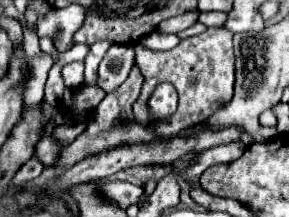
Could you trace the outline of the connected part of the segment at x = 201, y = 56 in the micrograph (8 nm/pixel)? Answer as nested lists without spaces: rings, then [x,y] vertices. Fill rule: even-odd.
[[[210,27],[204,33],[184,39],[174,49],[162,51],[162,53],[150,51],[142,45],[136,45],[134,49],[136,49],[138,69],[144,75],[142,95],[136,101],[134,111],[136,111],[136,119],[140,119],[140,123],[144,123],[148,129],[152,129],[160,135],[174,135],[182,129],[202,123],[204,119],[208,119],[208,115],[212,115],[224,103],[228,103],[228,99],[232,99],[232,91],[234,91],[232,31],[226,31],[224,27],[220,27],[220,29]],[[162,81],[168,81],[176,87],[176,91],[180,95],[180,103],[178,103],[178,111],[176,111],[176,115],[172,115],[172,119],[168,119],[164,123],[152,123],[152,119],[148,119],[146,101],[148,101],[148,95],[152,95],[152,91],[156,89],[156,85]]]

